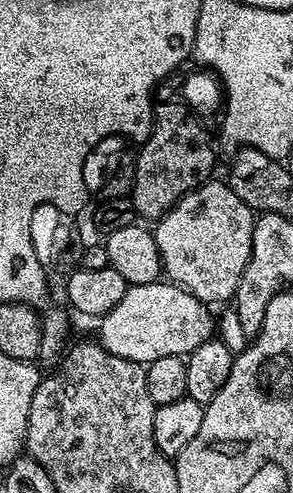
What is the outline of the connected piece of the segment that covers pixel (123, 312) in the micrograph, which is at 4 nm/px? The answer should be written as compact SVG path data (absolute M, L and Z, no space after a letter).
M158 281L147 285L132 285L123 301L106 315L100 316L99 342L111 353L127 361L147 365L159 357L179 355L187 357L199 345L215 335L215 315L210 308L176 283Z

